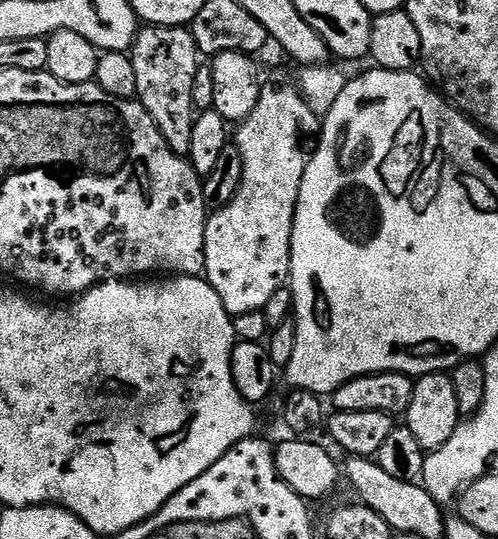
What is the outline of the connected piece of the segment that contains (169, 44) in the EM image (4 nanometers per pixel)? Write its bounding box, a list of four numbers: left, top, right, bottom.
[131,25,199,155]

